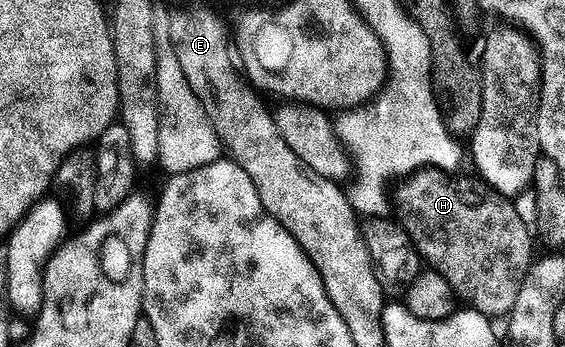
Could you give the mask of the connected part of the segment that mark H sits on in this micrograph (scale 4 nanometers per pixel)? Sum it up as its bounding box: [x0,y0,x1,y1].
[393,170,533,318]

